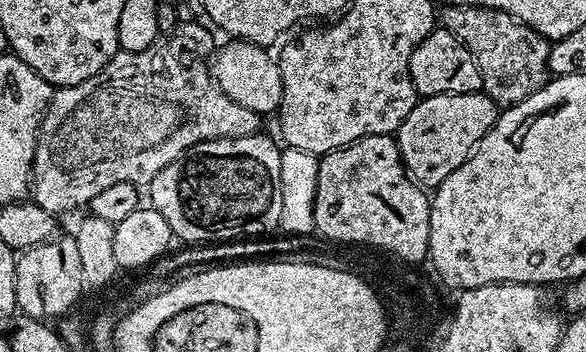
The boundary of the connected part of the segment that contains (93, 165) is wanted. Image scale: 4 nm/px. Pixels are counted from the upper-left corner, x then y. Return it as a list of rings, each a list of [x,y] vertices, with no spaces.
[[[205,24],[203,25],[194,25],[187,31],[186,38],[182,41],[182,50],[179,53],[166,42],[168,41],[166,39],[155,41],[152,47],[148,47],[144,51],[136,51],[135,53],[123,53],[119,51],[115,53],[114,58],[96,75],[84,79],[84,83],[64,85],[55,88],[51,92],[46,114],[42,117],[40,124],[38,124],[38,141],[34,145],[32,199],[37,205],[44,207],[44,211],[55,215],[66,213],[69,209],[78,209],[81,205],[83,208],[89,206],[90,200],[96,195],[100,195],[100,191],[104,191],[104,187],[112,187],[112,183],[124,183],[127,181],[139,187],[149,186],[150,180],[157,173],[164,171],[164,167],[168,167],[168,163],[172,163],[177,157],[182,156],[187,149],[190,149],[196,143],[204,143],[212,139],[224,139],[225,137],[243,137],[244,135],[252,135],[253,133],[259,132],[259,114],[248,111],[248,107],[240,107],[240,103],[228,99],[218,89],[217,85],[215,85],[214,78],[210,76],[206,60],[215,52],[216,44],[214,45],[213,35],[209,33],[211,30]]]

